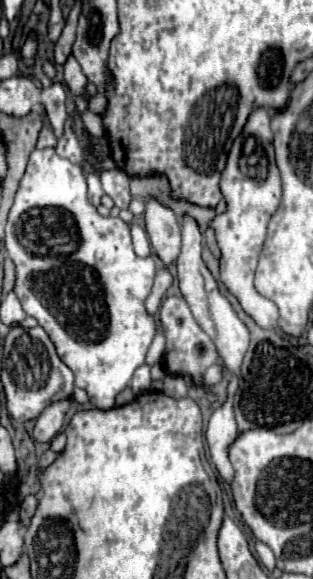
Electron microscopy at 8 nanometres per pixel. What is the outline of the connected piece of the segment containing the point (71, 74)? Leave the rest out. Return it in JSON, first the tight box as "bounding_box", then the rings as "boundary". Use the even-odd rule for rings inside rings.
{"bounding_box":[64,54,88,112],"boundary":[[[70,54],[68,60],[64,62],[64,78],[66,78],[66,84],[68,84],[70,92],[72,92],[72,98],[74,98],[76,106],[78,106],[78,110],[84,112],[86,106],[88,106],[88,100],[84,98],[84,86],[88,84],[88,80],[86,80],[86,76],[82,74],[80,64],[76,62],[76,58],[74,58],[72,54]]]}

